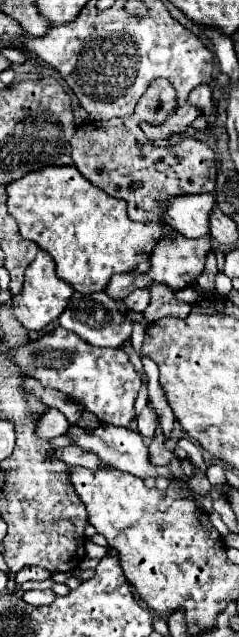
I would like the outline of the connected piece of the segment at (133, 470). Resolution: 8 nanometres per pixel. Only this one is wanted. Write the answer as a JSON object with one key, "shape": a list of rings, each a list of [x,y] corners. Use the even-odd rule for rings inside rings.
{"shape":[[[71,425],[67,437],[73,439],[79,447],[97,453],[107,465],[111,465],[111,467],[115,467],[115,469],[119,469],[119,471],[131,473],[131,475],[141,477],[141,479],[145,479],[145,477],[151,477],[151,479],[155,479],[155,477],[165,477],[165,479],[169,479],[169,481],[173,479],[171,473],[169,473],[169,467],[155,467],[155,465],[149,463],[149,451],[147,451],[147,447],[145,447],[145,443],[143,443],[143,437],[137,435],[135,431],[127,429],[127,427],[99,425],[95,431],[83,431],[81,427]]]}

